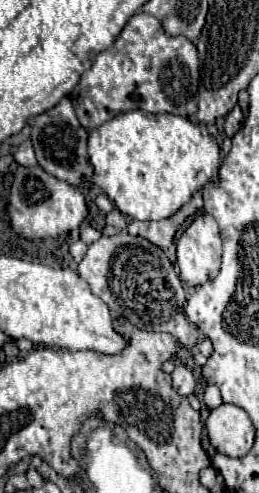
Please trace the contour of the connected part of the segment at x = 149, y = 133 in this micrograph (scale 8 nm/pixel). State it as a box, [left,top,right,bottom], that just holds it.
[88,109,222,221]

